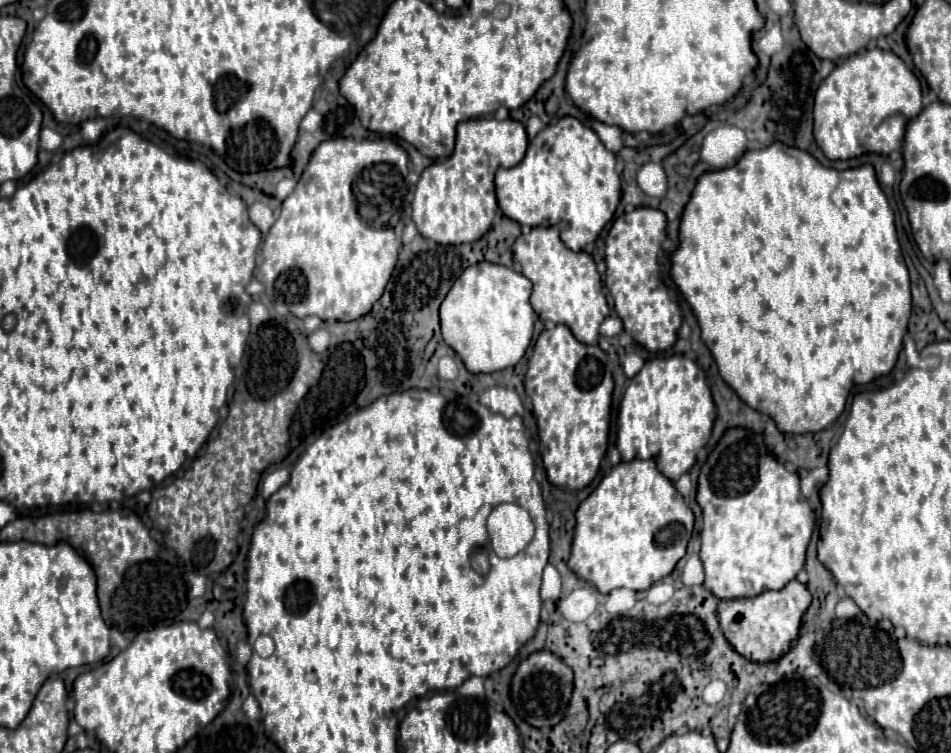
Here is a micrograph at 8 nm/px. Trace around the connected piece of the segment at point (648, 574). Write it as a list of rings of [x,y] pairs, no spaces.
[[[633,459],[629,463],[619,463],[617,467],[613,467],[611,473],[601,479],[597,489],[579,505],[575,539],[567,565],[579,577],[593,583],[601,593],[611,593],[619,587],[645,591],[653,583],[671,575],[677,561],[685,555],[691,535],[693,511],[687,507],[675,485],[657,469],[657,463],[653,459]]]

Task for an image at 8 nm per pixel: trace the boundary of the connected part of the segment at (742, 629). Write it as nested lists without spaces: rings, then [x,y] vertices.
[[[797,579],[789,581],[781,591],[765,591],[757,597],[749,599],[731,599],[719,601],[719,623],[723,635],[733,645],[737,653],[741,653],[749,661],[771,663],[789,653],[799,639],[799,627],[805,611],[811,605],[811,593]]]

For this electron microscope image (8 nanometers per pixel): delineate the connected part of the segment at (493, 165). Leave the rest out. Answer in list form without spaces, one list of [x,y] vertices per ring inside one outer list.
[[[471,119],[457,127],[457,145],[451,157],[429,165],[415,191],[413,223],[419,233],[439,245],[461,245],[481,239],[497,213],[495,173],[501,167],[515,167],[527,153],[527,131],[519,121]]]

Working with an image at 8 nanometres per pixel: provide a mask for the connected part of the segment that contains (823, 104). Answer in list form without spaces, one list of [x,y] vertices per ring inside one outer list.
[[[873,49],[847,57],[819,85],[813,107],[813,133],[825,157],[831,161],[847,161],[867,153],[889,155],[901,151],[905,125],[921,109],[921,83],[915,73],[893,51]]]

